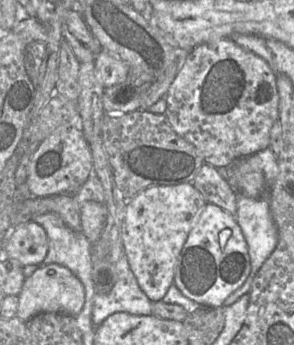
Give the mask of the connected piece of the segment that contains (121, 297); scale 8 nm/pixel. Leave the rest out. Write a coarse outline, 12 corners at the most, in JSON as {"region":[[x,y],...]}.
{"region":[[126,255],[116,263],[117,282],[96,293],[92,324],[113,313],[152,315]]}

